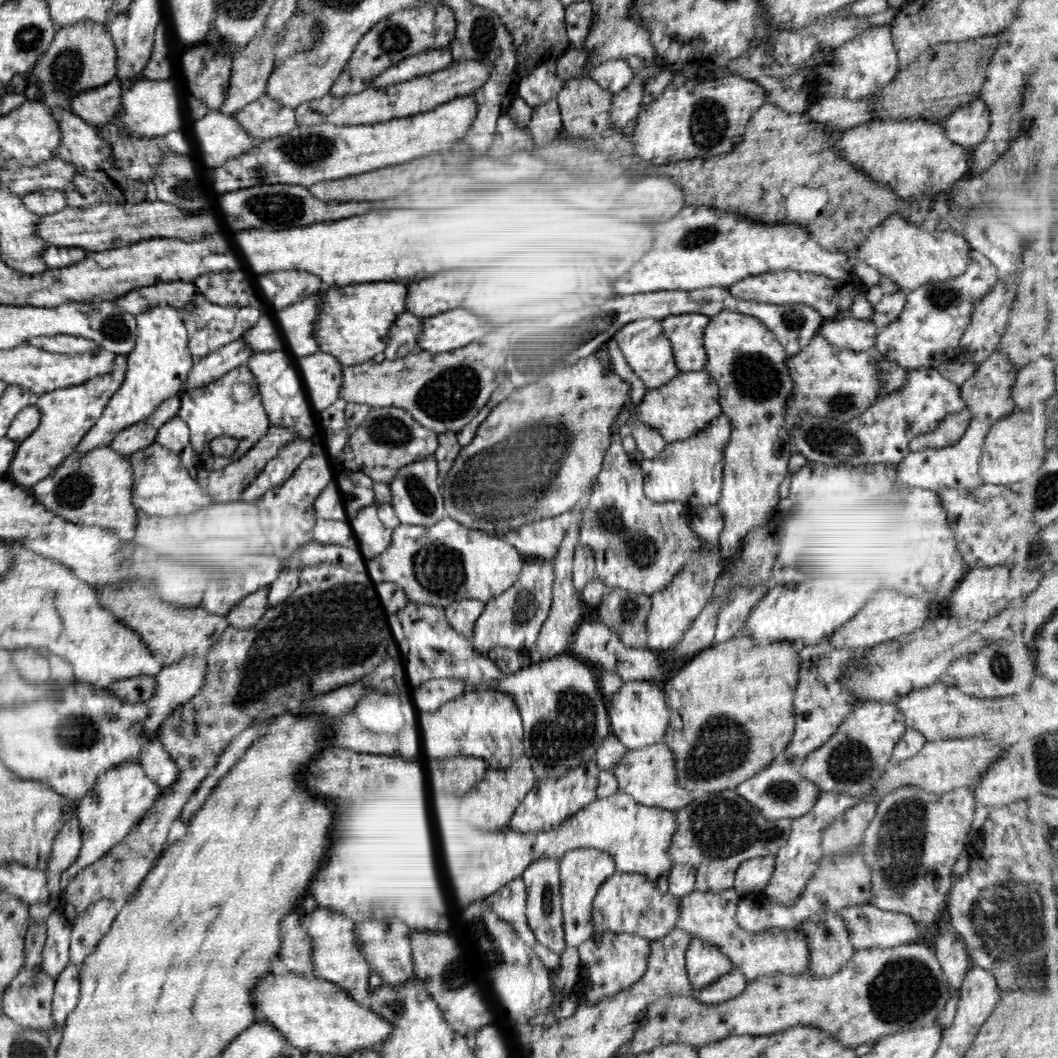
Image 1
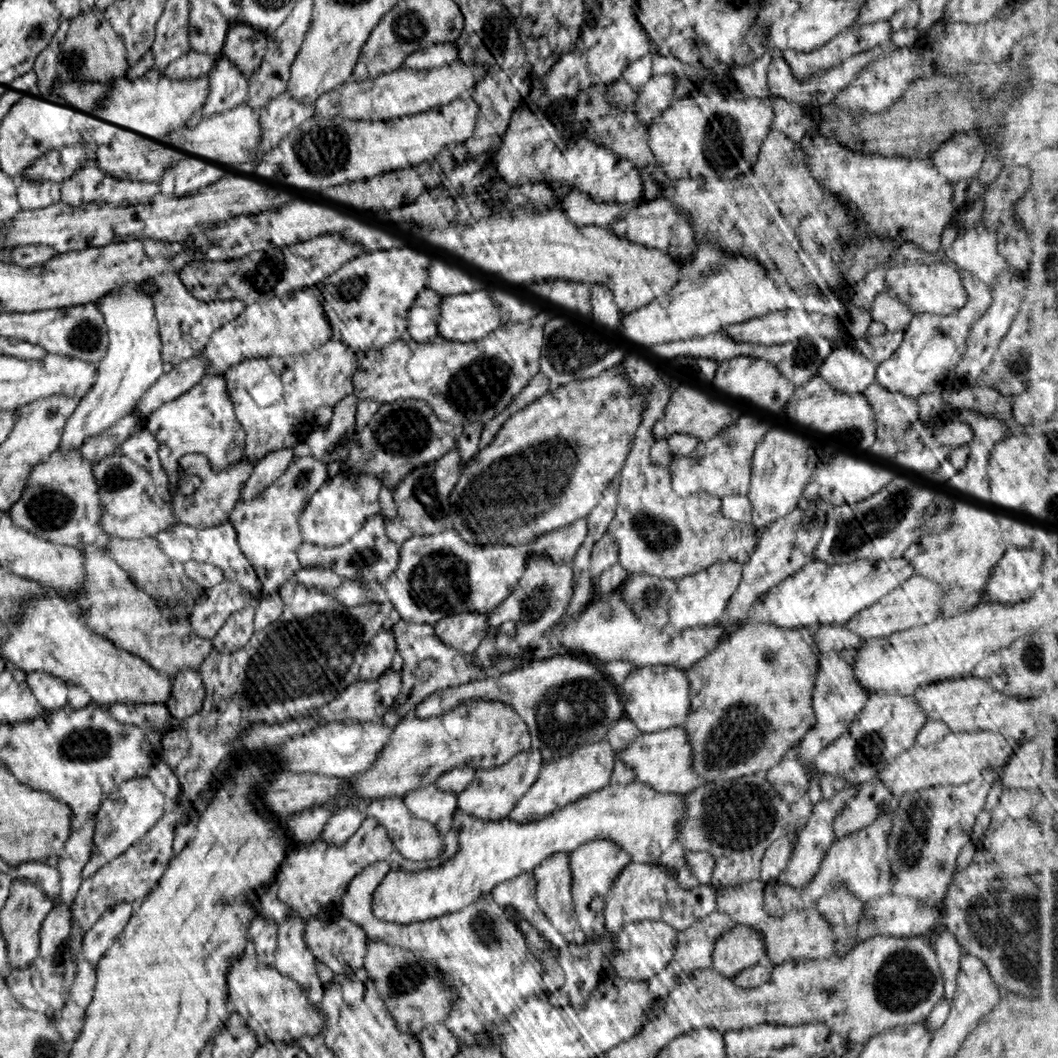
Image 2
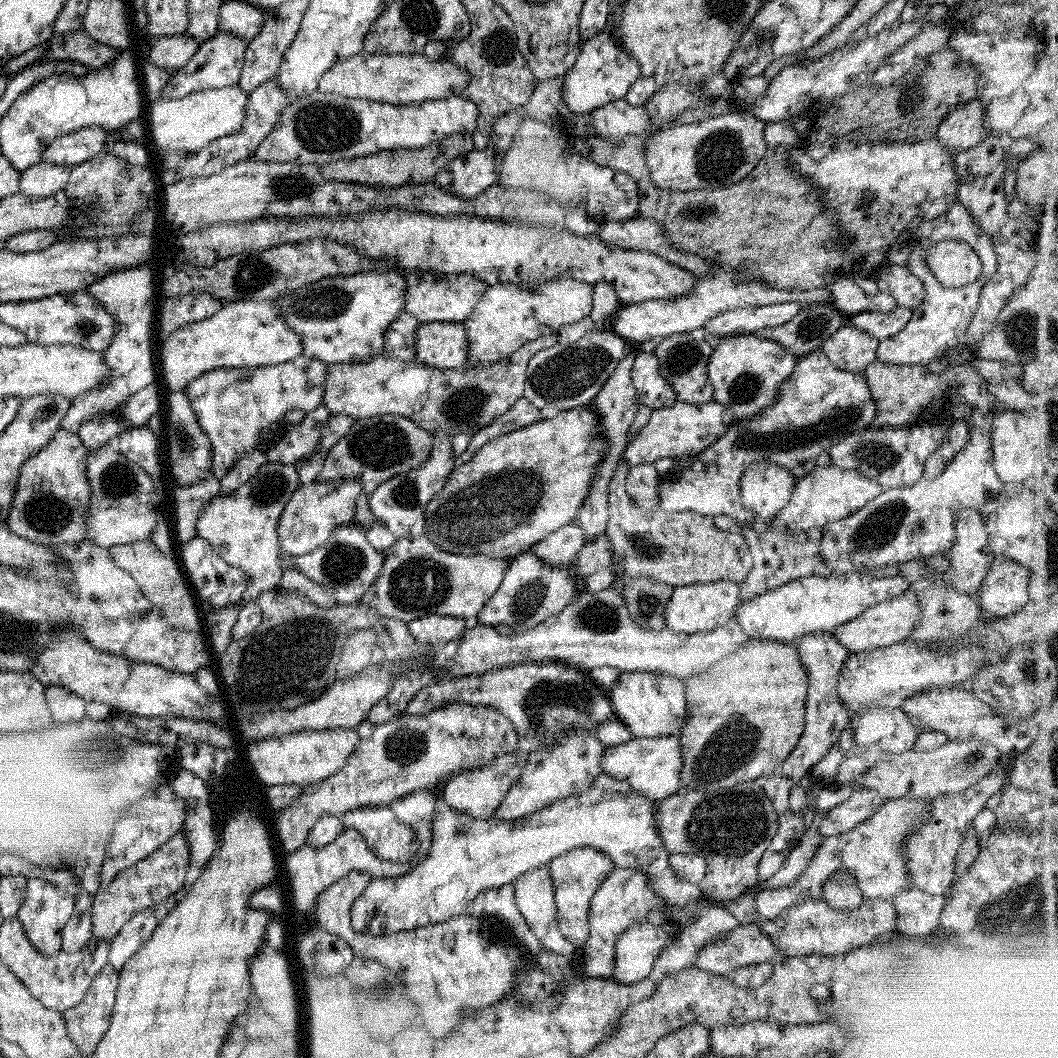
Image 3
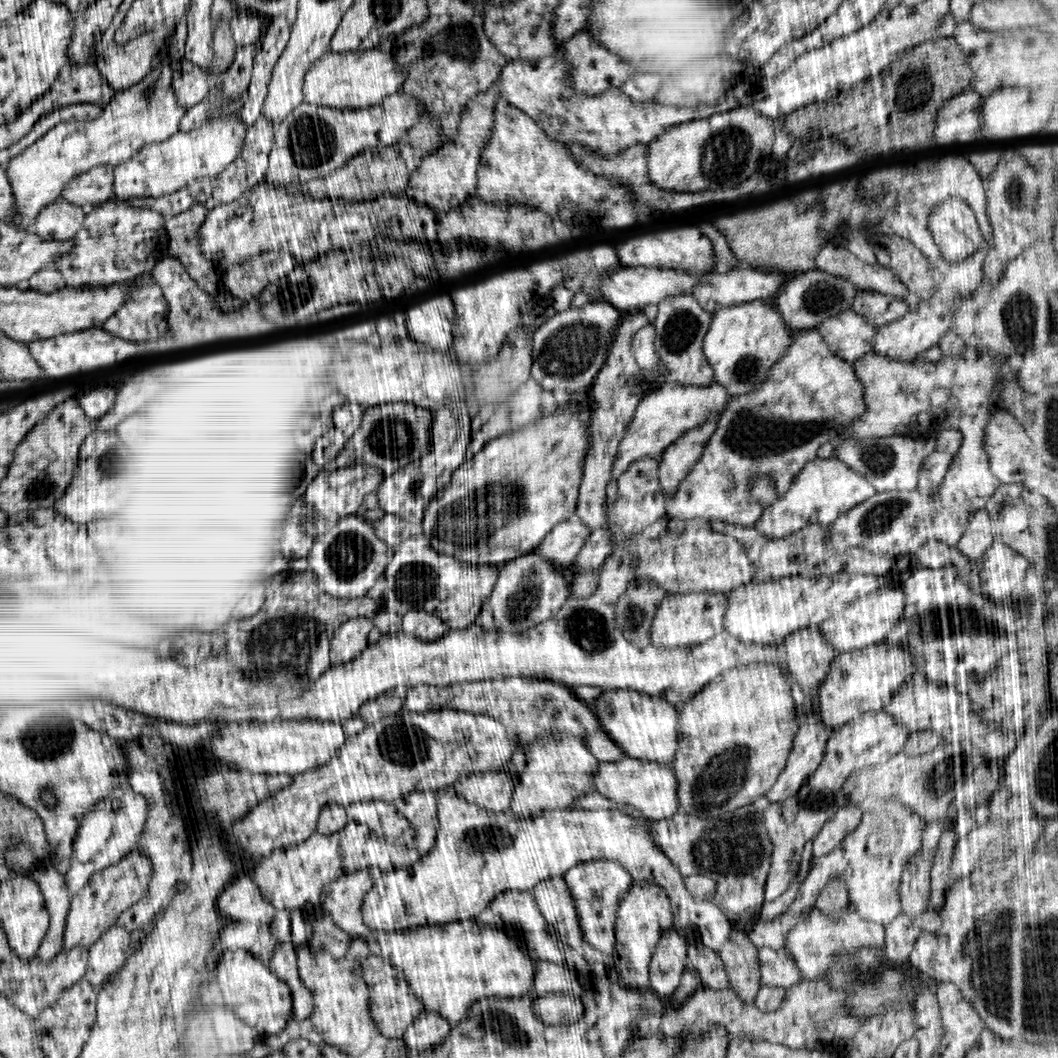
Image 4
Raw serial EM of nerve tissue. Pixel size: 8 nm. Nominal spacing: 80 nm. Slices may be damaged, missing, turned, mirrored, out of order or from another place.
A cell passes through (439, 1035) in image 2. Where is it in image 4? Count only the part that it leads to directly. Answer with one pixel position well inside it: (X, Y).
(427, 1032)

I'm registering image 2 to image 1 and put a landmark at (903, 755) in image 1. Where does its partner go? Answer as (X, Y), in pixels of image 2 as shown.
(924, 746)

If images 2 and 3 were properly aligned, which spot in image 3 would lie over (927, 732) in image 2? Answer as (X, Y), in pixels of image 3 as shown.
(923, 742)

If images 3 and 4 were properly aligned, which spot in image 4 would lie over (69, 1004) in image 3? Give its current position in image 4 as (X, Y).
(49, 1016)

